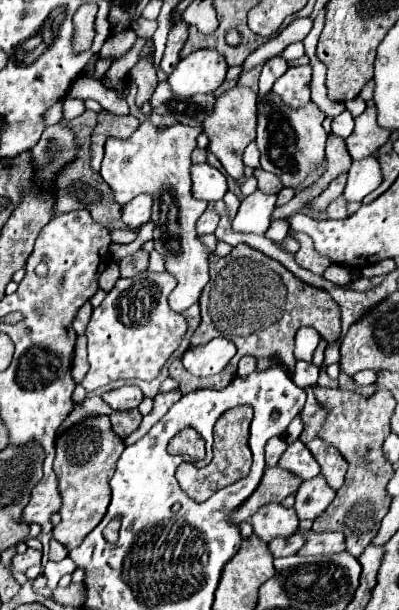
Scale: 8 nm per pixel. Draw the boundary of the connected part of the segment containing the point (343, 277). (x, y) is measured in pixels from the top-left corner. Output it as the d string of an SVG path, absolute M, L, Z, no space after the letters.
M330 265L326 271L324 271L324 277L332 283L340 283L340 285L350 285L350 269L344 267L344 265Z

